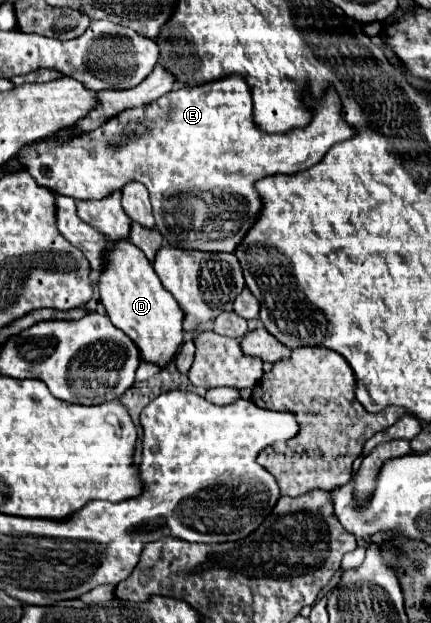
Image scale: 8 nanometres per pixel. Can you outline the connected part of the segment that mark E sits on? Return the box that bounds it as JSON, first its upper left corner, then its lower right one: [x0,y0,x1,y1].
[16,76,354,252]

